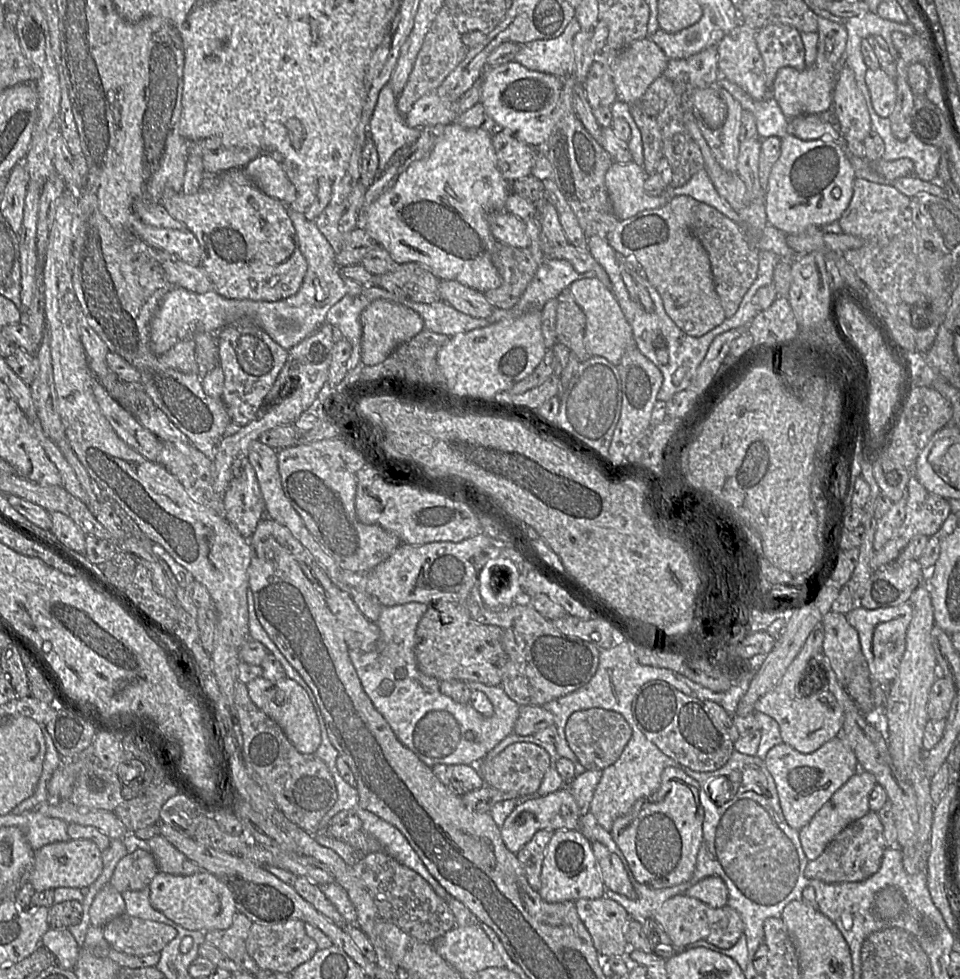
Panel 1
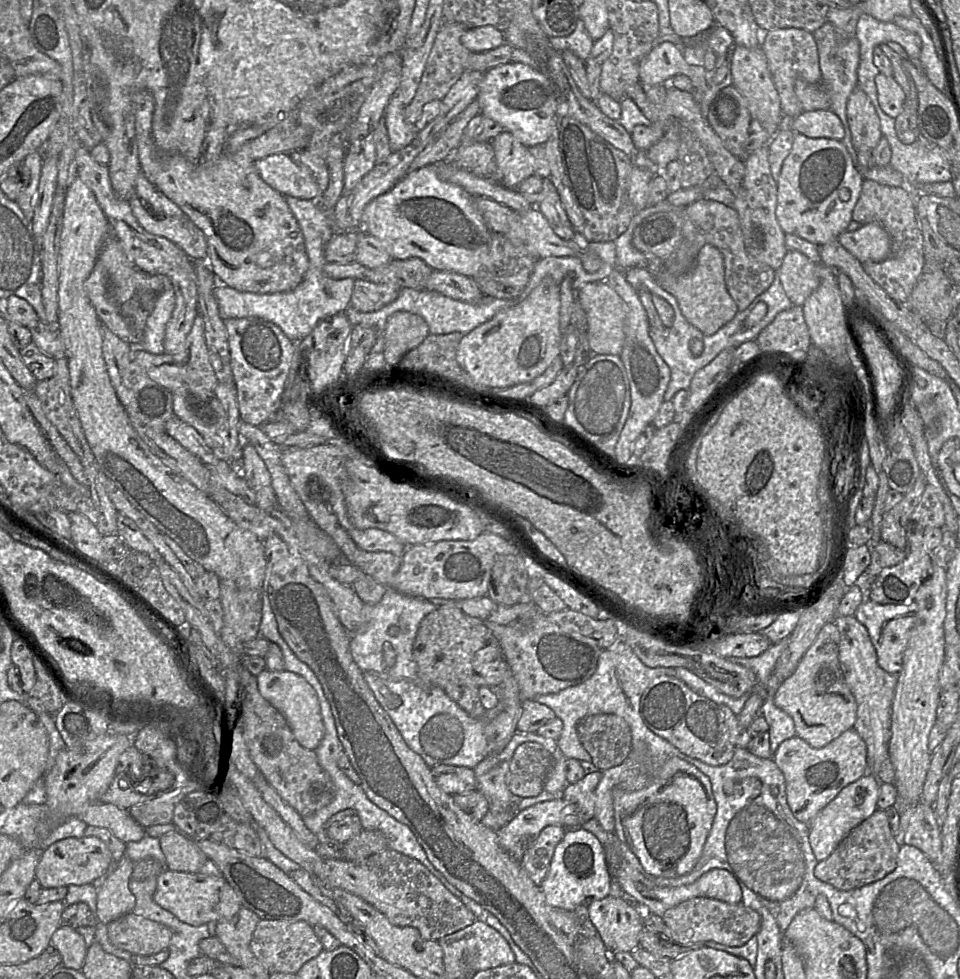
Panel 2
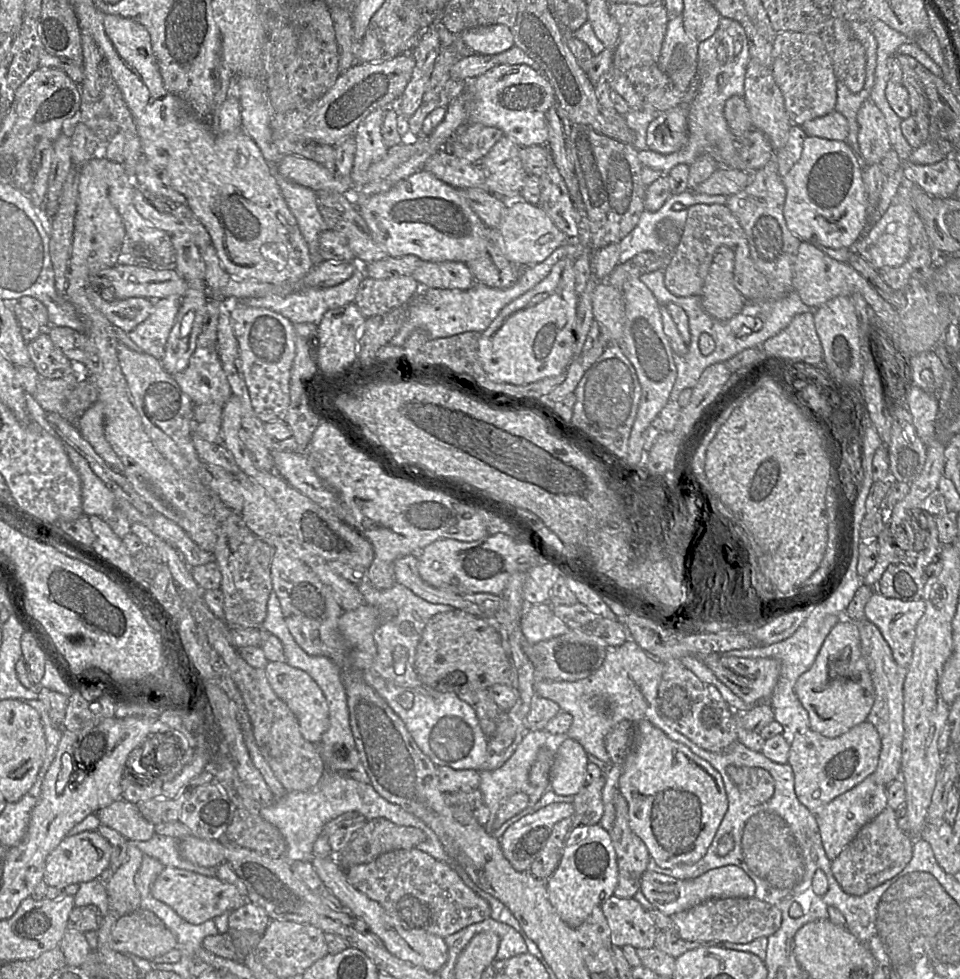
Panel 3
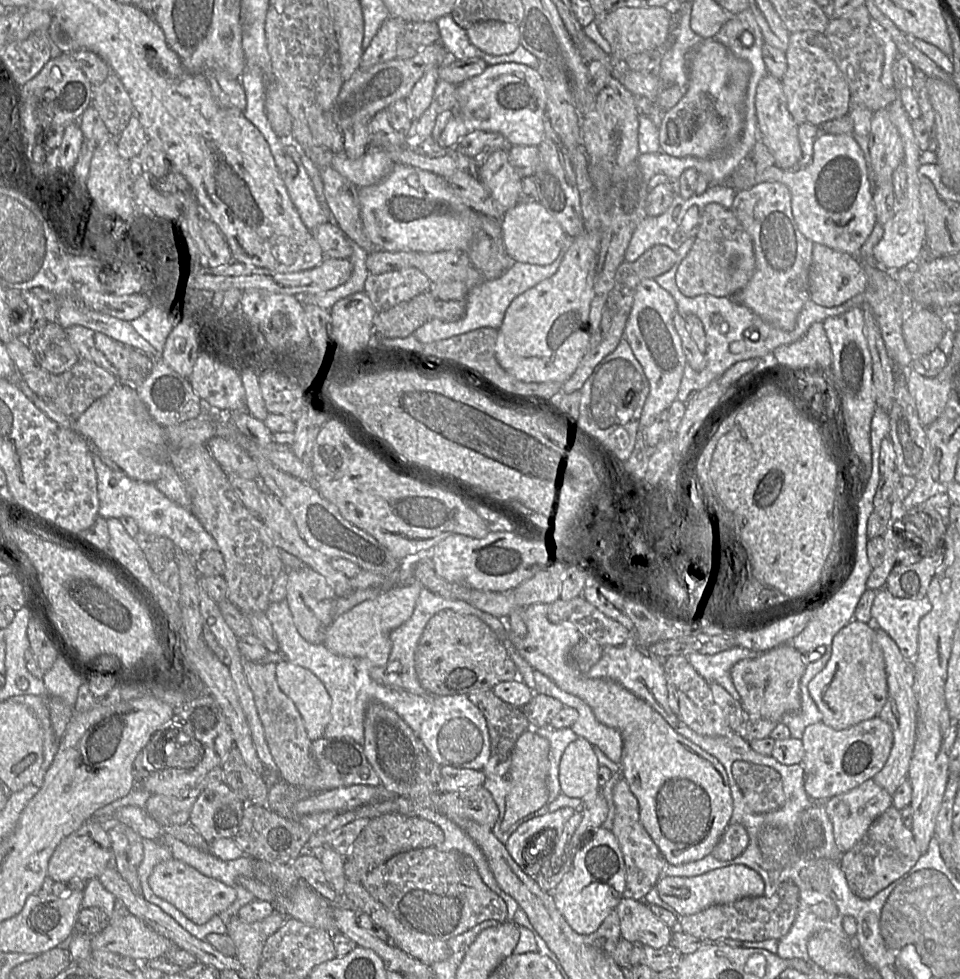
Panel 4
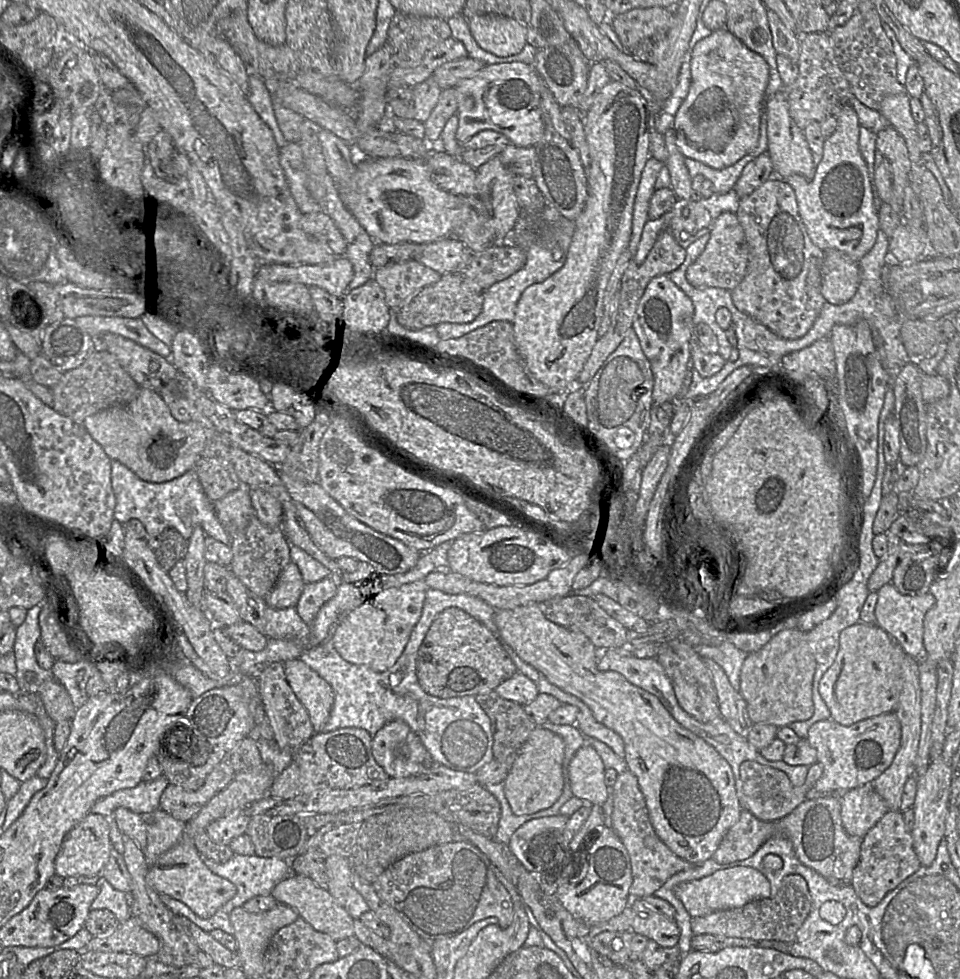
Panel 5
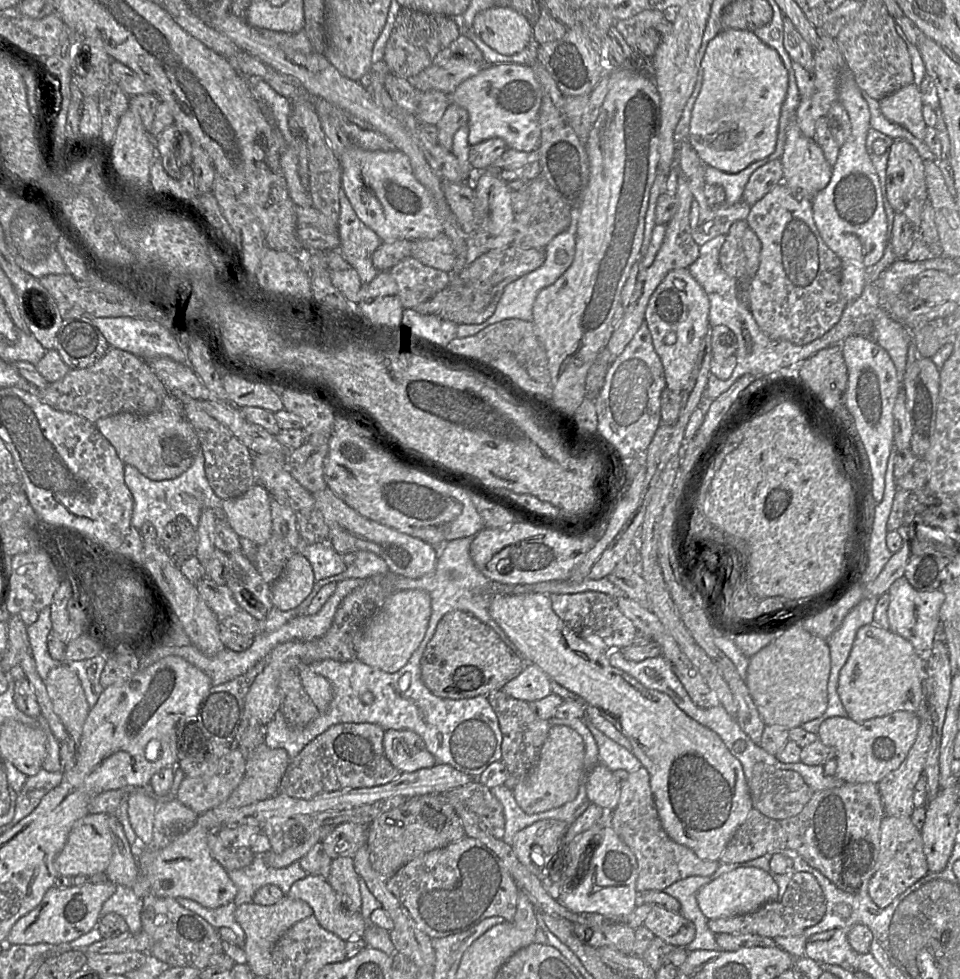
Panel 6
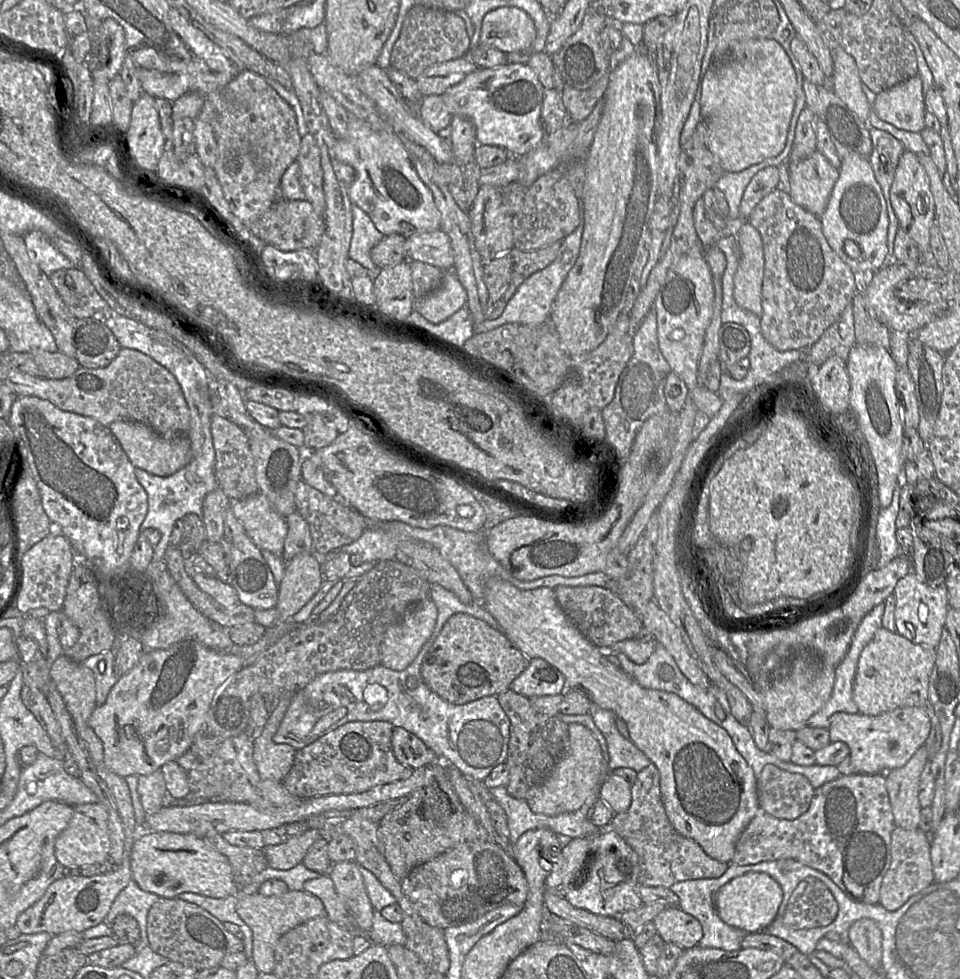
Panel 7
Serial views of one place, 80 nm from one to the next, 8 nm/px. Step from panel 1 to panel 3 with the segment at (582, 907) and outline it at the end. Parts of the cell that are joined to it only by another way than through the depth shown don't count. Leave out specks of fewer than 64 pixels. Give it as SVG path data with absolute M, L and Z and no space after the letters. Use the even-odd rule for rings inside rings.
M612 896L601 904L600 909L611 930L613 946L654 947L659 930L638 901Z

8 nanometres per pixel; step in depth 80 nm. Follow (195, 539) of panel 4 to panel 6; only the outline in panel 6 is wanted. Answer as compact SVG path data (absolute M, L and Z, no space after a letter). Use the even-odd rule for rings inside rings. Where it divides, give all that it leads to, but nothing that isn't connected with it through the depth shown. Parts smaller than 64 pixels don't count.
M200 448L192 465L176 478L155 481L147 478L137 468L124 466L124 481L129 488L134 507L131 518L132 527L137 530L145 523L155 527L158 543L162 542L162 535L166 526L179 518L185 518L191 527L197 528L200 516L205 509L212 509L217 517L217 524L225 518L221 509L222 499L216 496L207 480L204 469L204 456Z

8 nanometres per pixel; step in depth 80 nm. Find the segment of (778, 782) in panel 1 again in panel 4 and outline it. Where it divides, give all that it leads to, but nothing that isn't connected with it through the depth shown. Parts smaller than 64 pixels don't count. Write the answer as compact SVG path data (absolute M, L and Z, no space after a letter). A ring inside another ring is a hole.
M876 716L845 730L834 730L822 722L812 724L805 728L801 741L804 748L800 763L804 771L804 790L814 802L825 802L872 779L884 767L893 745L893 733L891 727Z

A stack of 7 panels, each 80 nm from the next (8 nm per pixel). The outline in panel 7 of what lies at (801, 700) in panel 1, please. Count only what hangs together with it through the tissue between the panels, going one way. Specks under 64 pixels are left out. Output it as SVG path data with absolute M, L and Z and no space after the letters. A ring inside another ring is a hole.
M880 628L860 653L853 684L853 700L858 712L876 716L899 707L921 707L926 710L931 728L924 746L929 759L941 747L939 719L928 700L929 678L935 665L936 649L914 644L897 632Z

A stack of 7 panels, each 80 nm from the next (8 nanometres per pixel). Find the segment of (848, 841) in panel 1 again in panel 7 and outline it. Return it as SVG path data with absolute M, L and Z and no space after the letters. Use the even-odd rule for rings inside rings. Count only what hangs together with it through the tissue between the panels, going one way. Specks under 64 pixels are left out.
M896 826L891 833L892 860L880 887L879 904L889 911L899 909L912 896L935 882L930 857L931 842L929 834L906 830Z

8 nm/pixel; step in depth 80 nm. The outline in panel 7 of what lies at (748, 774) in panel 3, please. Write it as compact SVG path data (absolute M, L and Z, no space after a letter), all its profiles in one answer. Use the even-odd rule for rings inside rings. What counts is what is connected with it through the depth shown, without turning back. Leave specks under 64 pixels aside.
M766 764L757 777L756 791L760 809L775 818L793 820L808 810L815 789L805 776Z

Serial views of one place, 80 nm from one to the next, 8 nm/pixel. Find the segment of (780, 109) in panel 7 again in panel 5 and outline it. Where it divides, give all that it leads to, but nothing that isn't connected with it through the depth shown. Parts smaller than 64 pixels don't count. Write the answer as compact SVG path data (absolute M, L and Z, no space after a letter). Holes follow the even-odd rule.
M724 28L698 41L691 49L688 68L690 87L688 94L676 113L669 132L674 133L675 145L686 159L696 160L712 168L727 168L758 145L766 88L770 78L767 61L747 47L738 37Z

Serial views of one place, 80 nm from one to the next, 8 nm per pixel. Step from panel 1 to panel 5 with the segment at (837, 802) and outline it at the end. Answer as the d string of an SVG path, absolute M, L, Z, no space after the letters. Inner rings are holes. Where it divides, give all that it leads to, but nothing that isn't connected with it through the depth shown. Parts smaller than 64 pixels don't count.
M871 784L841 793L839 801L846 833L858 838L863 838L889 810Z

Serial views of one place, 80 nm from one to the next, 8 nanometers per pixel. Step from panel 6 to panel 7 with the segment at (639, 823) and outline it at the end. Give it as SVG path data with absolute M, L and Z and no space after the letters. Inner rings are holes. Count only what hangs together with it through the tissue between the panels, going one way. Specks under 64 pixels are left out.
M653 764L637 772L636 780L631 785L631 797L630 807L614 815L611 827L638 856L638 885L670 888L678 882L718 878L726 872L729 863L711 858L698 843L673 828L661 800L660 774Z

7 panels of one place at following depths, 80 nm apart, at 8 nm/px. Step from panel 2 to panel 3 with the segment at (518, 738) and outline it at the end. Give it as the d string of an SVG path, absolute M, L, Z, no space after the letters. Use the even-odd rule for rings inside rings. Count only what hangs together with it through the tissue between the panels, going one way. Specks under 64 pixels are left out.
M544 729L538 731L526 731L513 755L500 768L493 771L479 771L479 790L484 797L486 806L490 810L489 820L484 826L488 834L499 840L513 823L517 822L524 816L533 814L537 811L533 808L527 807L525 810L505 822L499 829L494 829L497 812L501 805L505 802L505 799L520 792L525 793L530 797L531 792L533 792L533 787L528 782L528 774L537 757L539 749L546 748L550 750L552 754L556 754L562 742L564 742L567 738L567 734L551 734Z

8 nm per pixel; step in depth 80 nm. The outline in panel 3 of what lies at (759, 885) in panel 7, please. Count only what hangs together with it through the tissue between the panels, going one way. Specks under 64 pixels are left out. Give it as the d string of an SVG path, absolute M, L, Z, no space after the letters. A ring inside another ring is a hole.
M728 865L709 870L691 880L677 879L648 869L641 877L639 891L645 895L653 908L672 916L711 899L751 898L754 897L755 890L755 882L742 868Z

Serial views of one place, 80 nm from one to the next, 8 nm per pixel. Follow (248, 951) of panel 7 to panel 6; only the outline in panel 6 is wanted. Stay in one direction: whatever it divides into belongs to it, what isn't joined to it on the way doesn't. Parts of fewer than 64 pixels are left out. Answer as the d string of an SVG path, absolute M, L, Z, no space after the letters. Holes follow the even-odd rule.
M176 898L175 900L183 908L188 909L202 917L214 928L230 928L238 938L238 946L243 947L245 934L241 926L235 920L234 912L237 906L233 903L233 901L218 908L209 909L188 898Z

